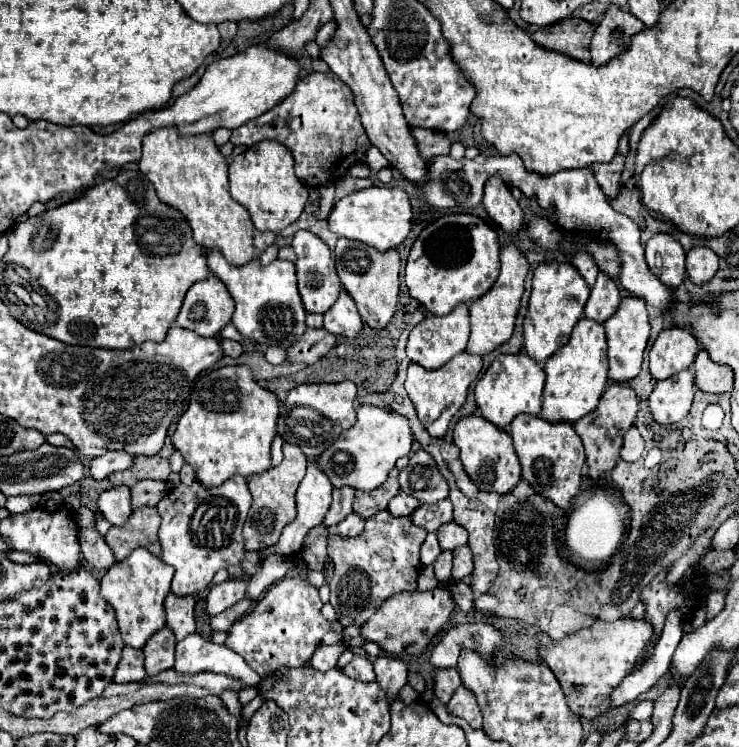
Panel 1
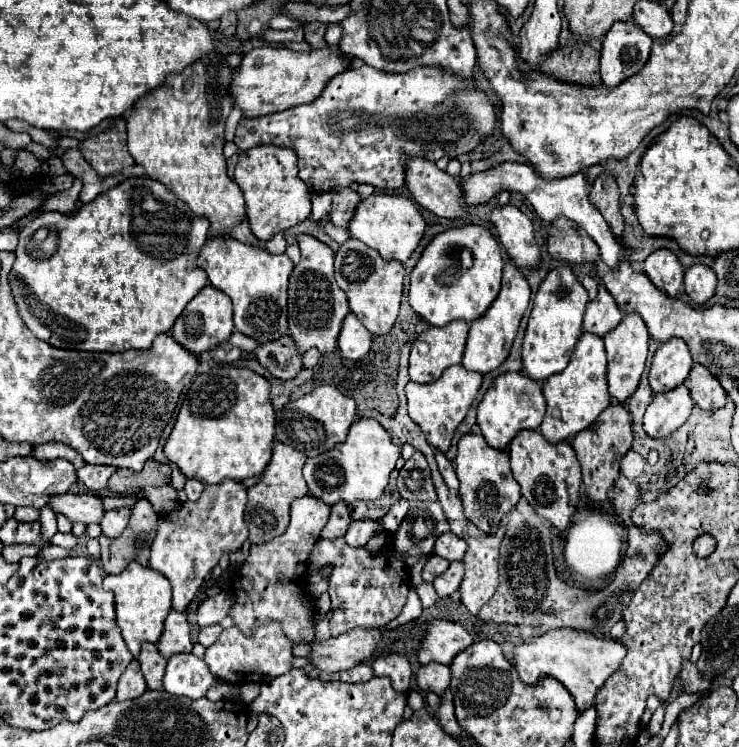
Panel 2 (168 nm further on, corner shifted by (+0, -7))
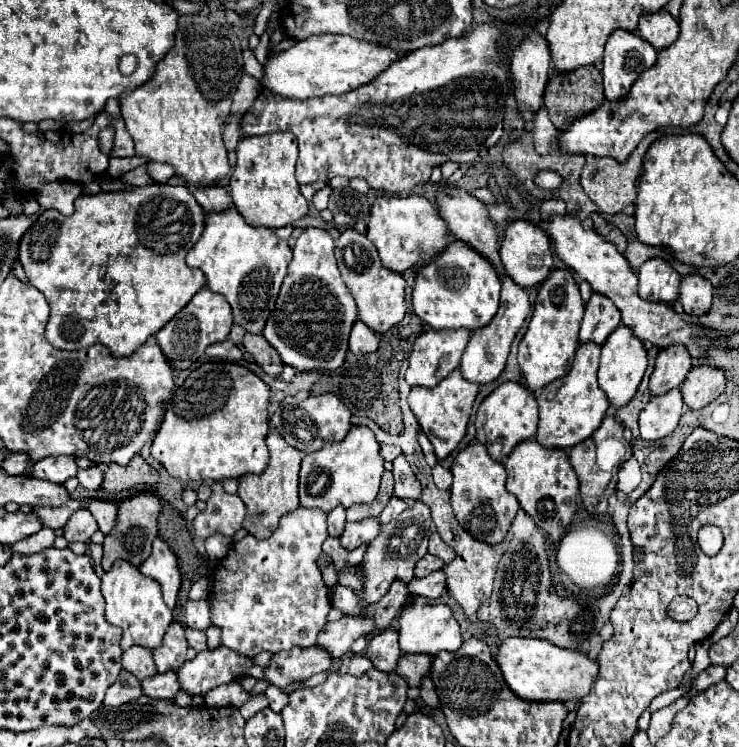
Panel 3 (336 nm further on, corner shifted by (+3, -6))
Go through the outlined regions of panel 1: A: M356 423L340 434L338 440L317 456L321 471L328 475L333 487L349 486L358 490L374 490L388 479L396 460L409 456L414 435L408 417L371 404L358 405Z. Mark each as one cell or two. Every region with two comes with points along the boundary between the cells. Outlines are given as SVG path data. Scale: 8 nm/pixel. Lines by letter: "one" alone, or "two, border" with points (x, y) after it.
A: one

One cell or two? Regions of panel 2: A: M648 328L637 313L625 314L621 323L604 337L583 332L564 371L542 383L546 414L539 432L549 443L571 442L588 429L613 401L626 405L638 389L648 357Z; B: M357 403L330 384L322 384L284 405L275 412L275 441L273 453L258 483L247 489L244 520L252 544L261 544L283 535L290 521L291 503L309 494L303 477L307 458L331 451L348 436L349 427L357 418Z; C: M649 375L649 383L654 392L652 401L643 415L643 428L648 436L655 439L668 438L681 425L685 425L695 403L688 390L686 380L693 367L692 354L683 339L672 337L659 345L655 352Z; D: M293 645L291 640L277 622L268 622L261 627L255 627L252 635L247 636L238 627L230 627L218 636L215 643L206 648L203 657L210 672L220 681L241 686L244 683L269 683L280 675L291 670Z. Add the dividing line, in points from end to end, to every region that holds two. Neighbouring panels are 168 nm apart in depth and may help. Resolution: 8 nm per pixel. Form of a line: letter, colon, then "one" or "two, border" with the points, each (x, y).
A: two, border (603, 337), (602, 341), (606, 355), (606, 388), (614, 400)
B: two, border (275, 441), (284, 442), (300, 450), (306, 458)
C: two, border (685, 383), (675, 386), (666, 392), (654, 394)
D: one

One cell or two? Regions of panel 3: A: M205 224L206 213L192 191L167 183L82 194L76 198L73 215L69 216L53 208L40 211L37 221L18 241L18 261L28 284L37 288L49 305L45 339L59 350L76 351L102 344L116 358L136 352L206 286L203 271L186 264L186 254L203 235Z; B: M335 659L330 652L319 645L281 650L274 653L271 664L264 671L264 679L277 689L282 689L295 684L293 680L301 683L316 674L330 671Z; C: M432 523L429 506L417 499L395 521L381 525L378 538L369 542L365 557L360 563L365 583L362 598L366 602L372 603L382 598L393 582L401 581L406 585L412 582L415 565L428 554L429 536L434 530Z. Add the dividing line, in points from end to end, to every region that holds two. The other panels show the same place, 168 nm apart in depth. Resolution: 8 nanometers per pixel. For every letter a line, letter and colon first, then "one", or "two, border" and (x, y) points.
A: one
B: one
C: one

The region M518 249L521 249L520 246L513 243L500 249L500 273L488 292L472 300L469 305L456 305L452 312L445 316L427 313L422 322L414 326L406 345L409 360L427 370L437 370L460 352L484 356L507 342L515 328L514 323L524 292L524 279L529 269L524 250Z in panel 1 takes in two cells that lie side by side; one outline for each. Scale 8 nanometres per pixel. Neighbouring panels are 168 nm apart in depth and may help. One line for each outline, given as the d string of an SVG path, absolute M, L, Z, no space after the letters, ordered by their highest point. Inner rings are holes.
M508 243L500 249L501 269L498 279L488 292L469 303L470 335L465 352L484 356L497 349L502 343L507 342L512 336L524 292L524 279L529 269L524 250L518 249L521 249L520 246L513 243Z
M456 305L452 312L445 316L427 313L426 317L416 324L408 337L406 353L409 360L416 362L427 370L437 370L447 364L456 354L465 352L470 335L469 305Z

